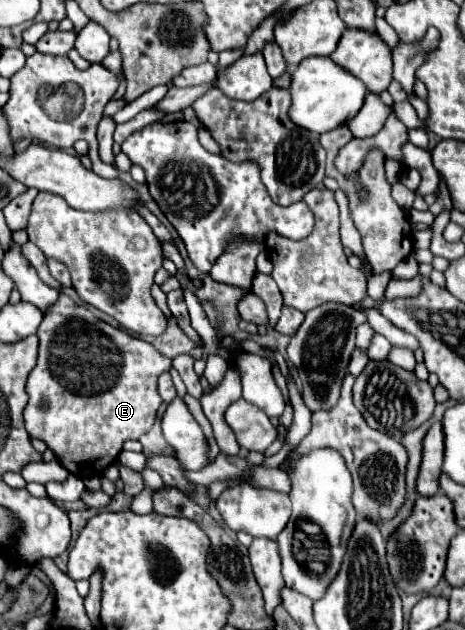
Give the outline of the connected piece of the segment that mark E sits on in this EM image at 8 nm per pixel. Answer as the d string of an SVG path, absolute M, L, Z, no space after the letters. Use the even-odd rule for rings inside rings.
M63 293L47 307L37 329L37 337L39 357L27 379L29 403L23 411L27 433L43 439L69 473L77 477L101 475L101 471L117 459L121 445L127 439L139 439L151 429L157 407L161 405L157 379L161 373L171 369L171 361L147 341L133 337L123 329L111 327L101 319L95 323L95 315L91 311L75 305L73 299Z

